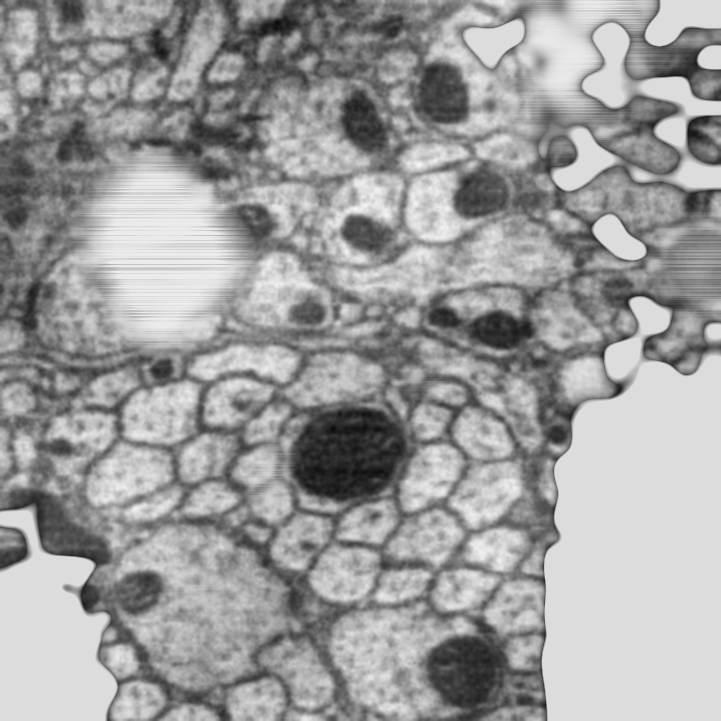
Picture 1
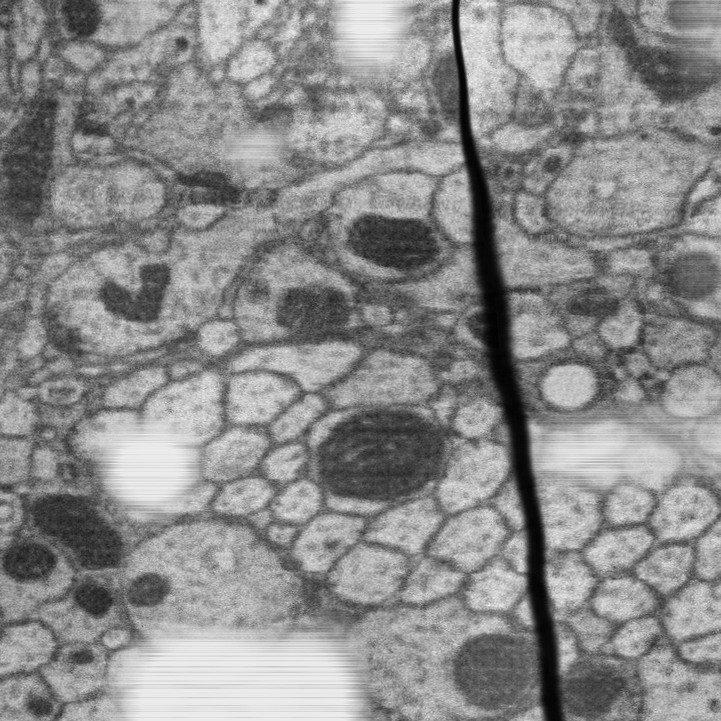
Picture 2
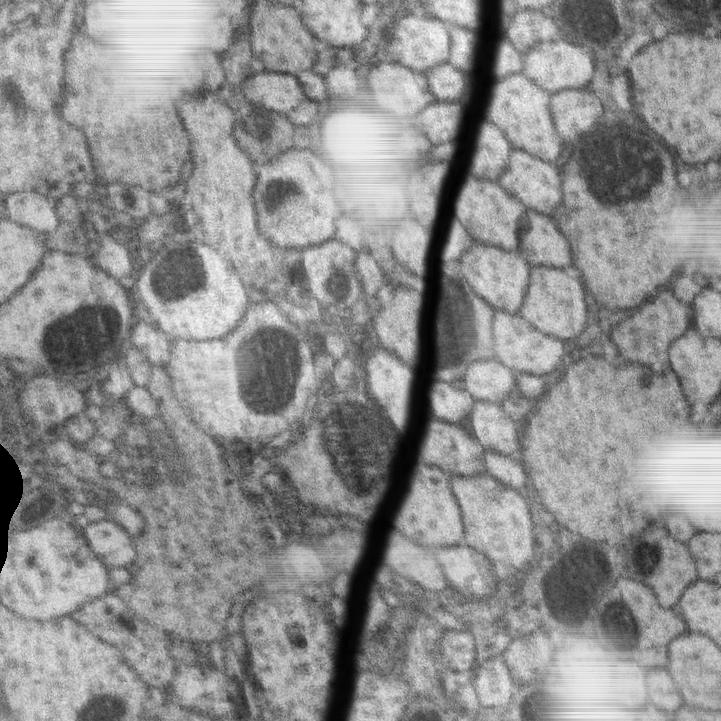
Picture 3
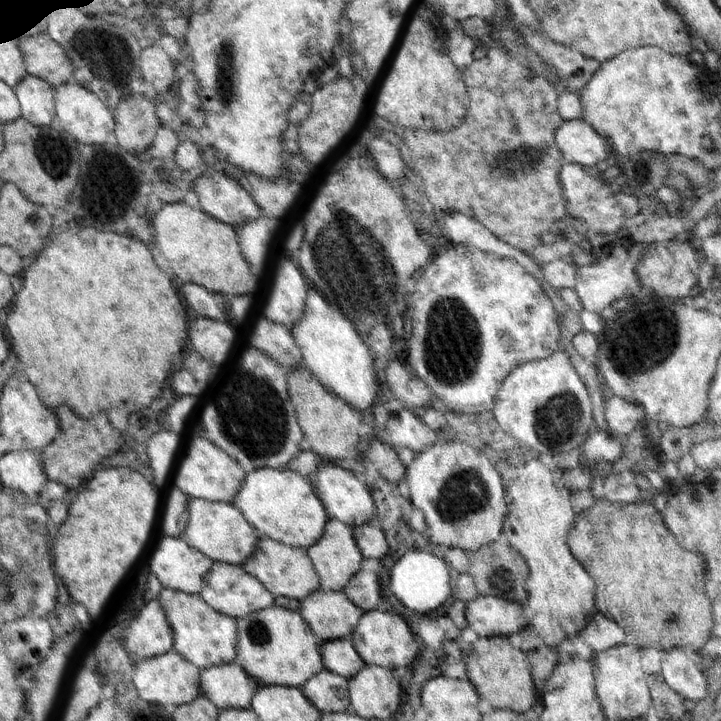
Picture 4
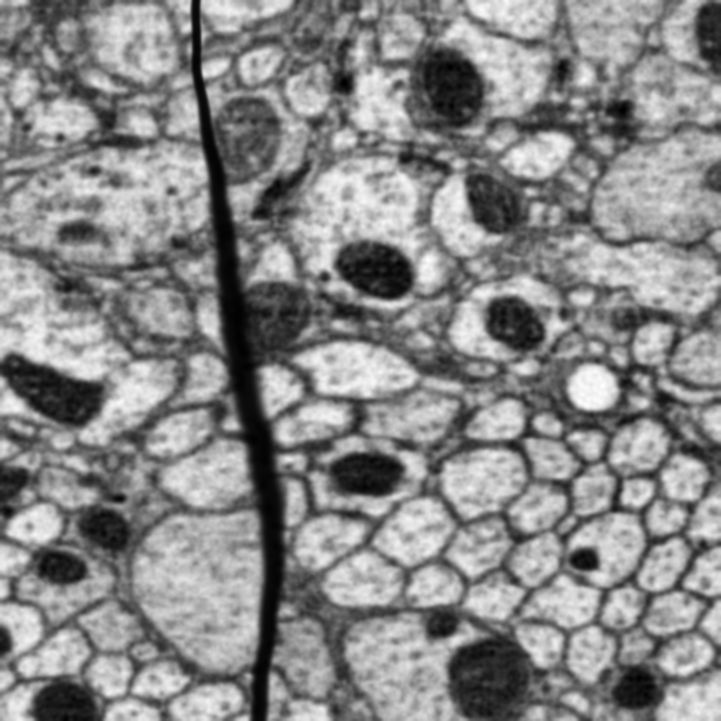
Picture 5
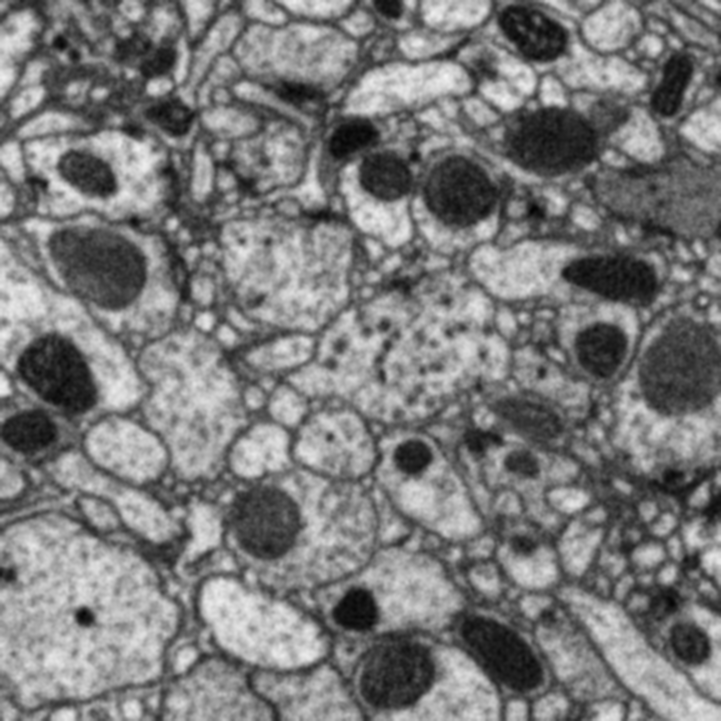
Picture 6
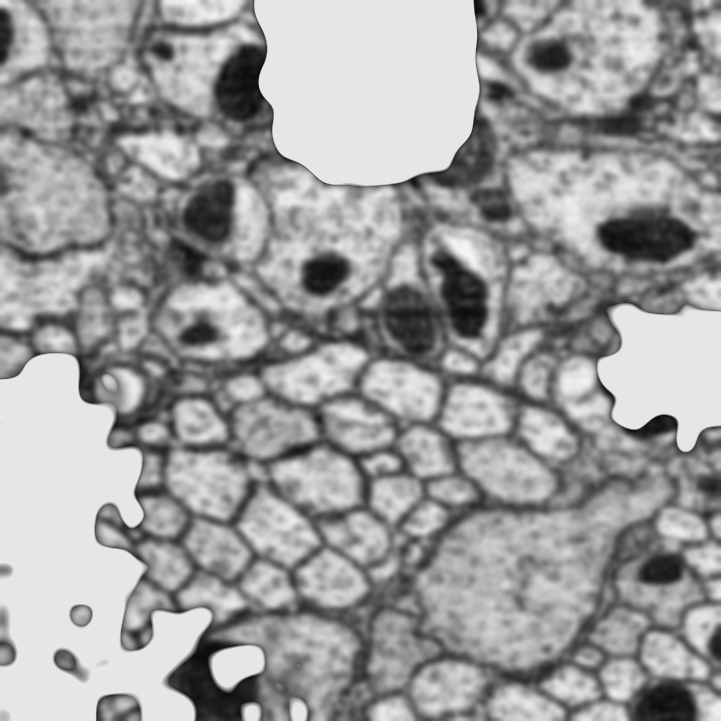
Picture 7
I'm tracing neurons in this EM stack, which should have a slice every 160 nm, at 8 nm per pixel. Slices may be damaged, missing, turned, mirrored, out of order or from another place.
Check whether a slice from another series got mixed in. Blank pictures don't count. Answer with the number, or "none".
6

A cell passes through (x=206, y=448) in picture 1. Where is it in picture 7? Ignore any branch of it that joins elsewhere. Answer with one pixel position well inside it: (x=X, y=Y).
(x=430, y=454)

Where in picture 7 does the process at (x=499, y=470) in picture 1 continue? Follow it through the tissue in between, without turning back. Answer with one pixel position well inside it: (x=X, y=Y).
(x=162, y=516)

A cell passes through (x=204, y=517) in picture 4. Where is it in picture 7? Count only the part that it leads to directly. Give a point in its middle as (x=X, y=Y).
(x=217, y=547)

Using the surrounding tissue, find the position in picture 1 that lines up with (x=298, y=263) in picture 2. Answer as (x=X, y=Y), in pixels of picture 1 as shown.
(x=289, y=264)

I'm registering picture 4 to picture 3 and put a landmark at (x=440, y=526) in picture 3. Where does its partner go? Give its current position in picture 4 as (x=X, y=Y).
(x=248, y=222)

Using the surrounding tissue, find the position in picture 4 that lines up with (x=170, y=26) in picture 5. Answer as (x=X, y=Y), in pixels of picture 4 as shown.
(x=569, y=33)

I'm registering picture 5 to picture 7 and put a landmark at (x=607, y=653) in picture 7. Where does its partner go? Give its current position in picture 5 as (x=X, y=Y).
(x=132, y=652)

